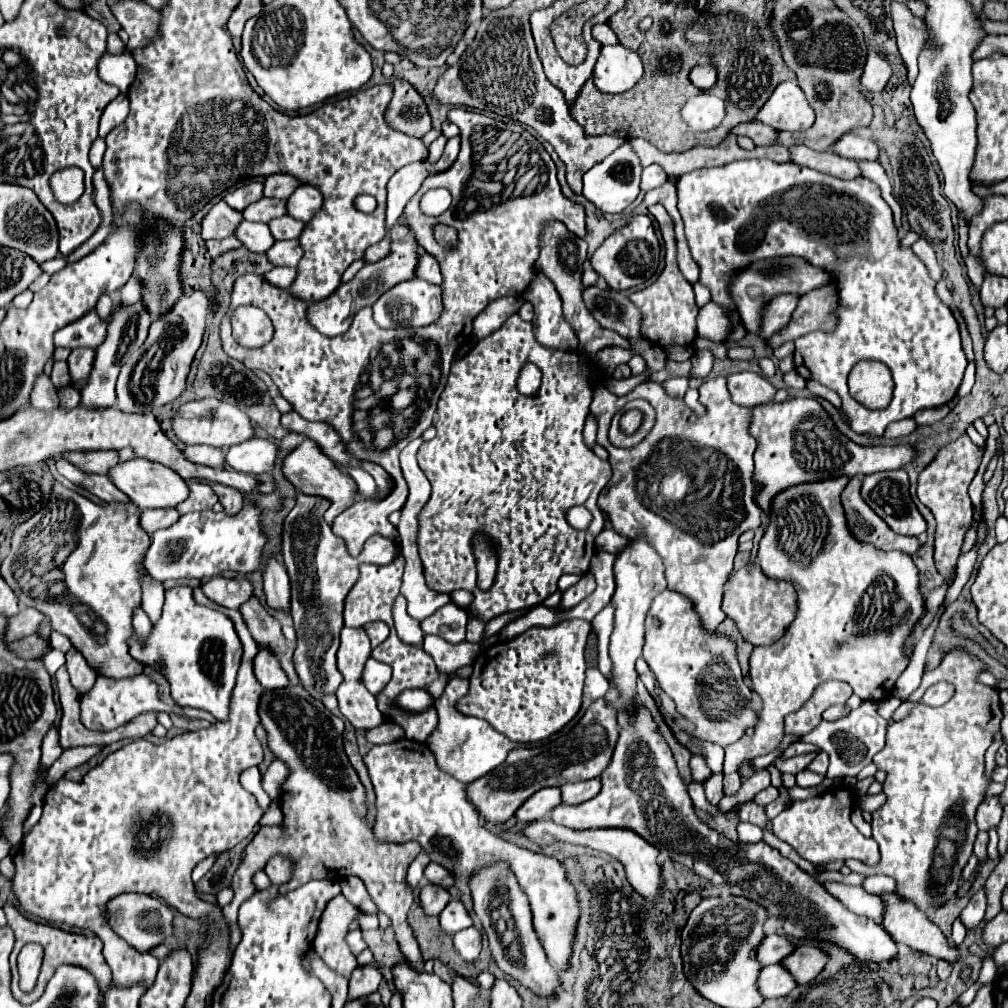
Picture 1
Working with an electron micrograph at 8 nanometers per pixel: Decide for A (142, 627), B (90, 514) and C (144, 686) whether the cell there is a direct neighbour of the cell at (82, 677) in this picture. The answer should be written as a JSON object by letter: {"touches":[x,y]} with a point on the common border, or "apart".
{"A":"apart","B":{"touches":[85,659]},"C":{"touches":[92,688]}}

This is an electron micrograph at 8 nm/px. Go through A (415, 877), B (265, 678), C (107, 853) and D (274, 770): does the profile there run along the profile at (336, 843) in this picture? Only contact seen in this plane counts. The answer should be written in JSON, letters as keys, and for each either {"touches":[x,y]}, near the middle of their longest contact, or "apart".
{"A":{"touches":[408,868]},"B":{"touches":[277,688]},"C":{"touches":[258,707]},"D":{"touches":[287,777]}}

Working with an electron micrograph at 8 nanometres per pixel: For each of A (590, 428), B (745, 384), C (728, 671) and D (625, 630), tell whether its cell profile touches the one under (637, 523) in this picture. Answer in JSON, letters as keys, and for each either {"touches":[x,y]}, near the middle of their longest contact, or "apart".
{"A":{"touches":[596,423]},"B":{"touches":[731,397]},"C":{"touches":[694,607]},"D":{"touches":[657,552]}}

